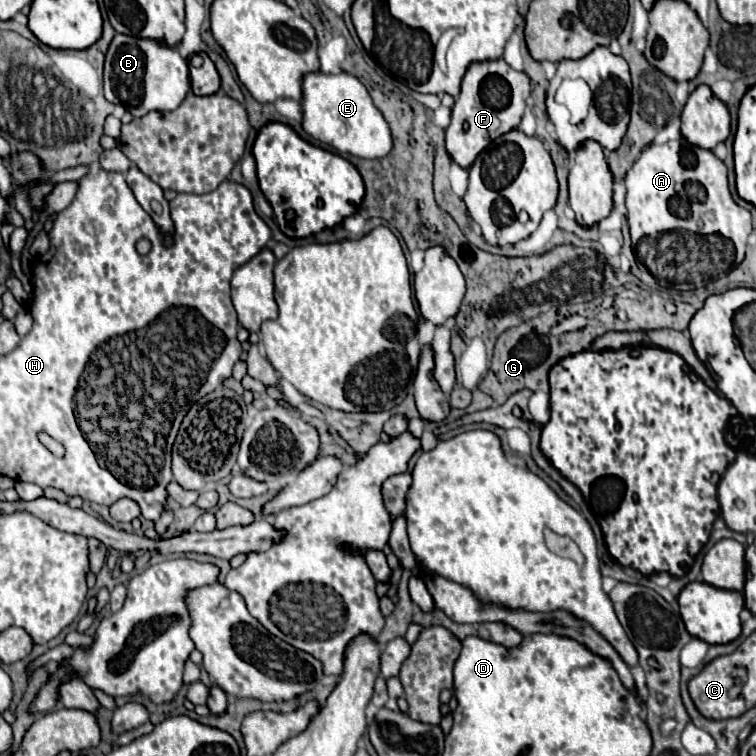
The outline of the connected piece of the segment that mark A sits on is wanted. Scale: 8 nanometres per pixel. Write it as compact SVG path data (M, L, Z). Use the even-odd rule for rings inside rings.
M683 138L659 146L651 144L641 152L639 160L627 172L625 186L627 186L627 210L629 210L627 220L631 228L633 246L637 246L639 240L643 238L655 238L659 234L681 228L703 236L719 234L731 240L737 250L735 264L743 260L747 236L751 234L751 214L733 202L727 186L727 168L711 150L691 146ZM689 182L699 182L705 188L707 192L705 200L689 198L687 190ZM675 200L685 200L691 206L689 218L679 218L675 214L673 210Z

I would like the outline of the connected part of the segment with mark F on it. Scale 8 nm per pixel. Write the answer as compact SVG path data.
M503 58L473 62L461 82L461 94L453 104L451 124L445 130L445 146L455 164L469 170L479 152L497 140L501 134L515 130L525 112L525 98L531 94L531 82L527 74L517 72L505 64Z

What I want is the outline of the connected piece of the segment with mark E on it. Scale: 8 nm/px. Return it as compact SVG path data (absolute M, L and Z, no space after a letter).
M309 72L303 76L303 130L335 148L337 152L353 154L359 158L383 158L391 150L391 132L381 116L381 112L373 106L373 100L367 88L351 74L323 74Z

